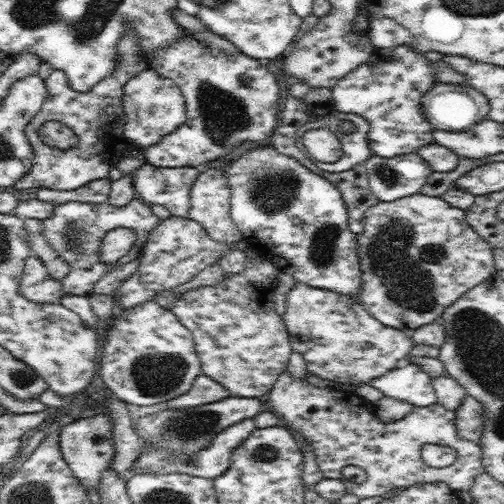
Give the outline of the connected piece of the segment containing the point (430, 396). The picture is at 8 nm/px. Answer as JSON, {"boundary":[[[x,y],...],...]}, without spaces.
{"boundary":[[[402,362],[401,365],[367,383],[370,383],[374,388],[378,388],[383,396],[403,400],[414,406],[430,406],[437,402],[437,396],[431,380],[431,376],[427,372],[424,372],[417,364]]]}

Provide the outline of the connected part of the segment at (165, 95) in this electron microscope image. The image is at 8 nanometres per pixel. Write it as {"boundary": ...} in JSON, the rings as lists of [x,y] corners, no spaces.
{"boundary":[[[147,68],[124,86],[122,107],[125,116],[124,136],[133,144],[149,147],[186,123],[186,106],[180,87],[172,80]]]}

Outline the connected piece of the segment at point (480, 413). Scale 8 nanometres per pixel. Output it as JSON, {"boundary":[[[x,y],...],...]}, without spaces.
{"boundary":[[[466,395],[455,410],[457,433],[466,440],[479,442],[485,423],[484,407],[473,396]]]}

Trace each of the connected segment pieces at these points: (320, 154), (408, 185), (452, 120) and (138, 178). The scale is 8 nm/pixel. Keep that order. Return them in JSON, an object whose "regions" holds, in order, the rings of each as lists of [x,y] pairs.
{"regions":[[[[329,129],[307,130],[302,137],[302,142],[315,161],[338,162],[343,155],[341,142]]],[[[417,152],[392,158],[373,154],[364,165],[371,191],[384,202],[420,193],[433,171]]],[[[438,82],[424,93],[420,101],[420,112],[433,126],[433,130],[450,130],[452,132],[468,130],[471,126],[489,118],[488,98],[478,89],[466,85],[444,84]]],[[[148,162],[130,175],[144,203],[165,206],[174,216],[189,218],[191,189],[201,168],[162,168]]]]}

